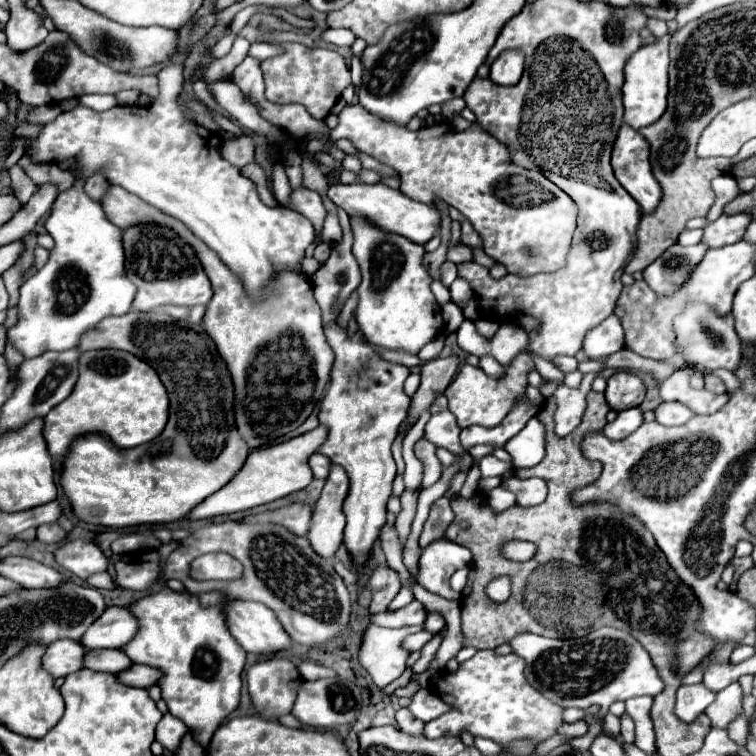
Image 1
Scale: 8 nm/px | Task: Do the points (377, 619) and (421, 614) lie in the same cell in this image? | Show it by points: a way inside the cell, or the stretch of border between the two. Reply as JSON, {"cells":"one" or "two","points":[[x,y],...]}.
{"cells":"one","points":[[410,618]]}

